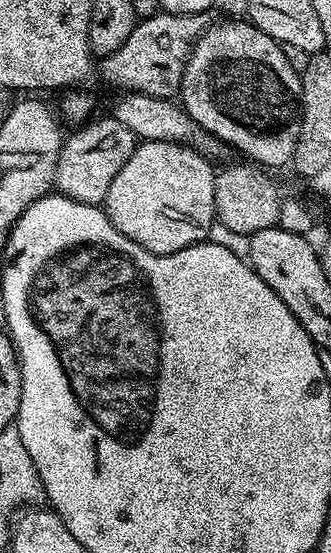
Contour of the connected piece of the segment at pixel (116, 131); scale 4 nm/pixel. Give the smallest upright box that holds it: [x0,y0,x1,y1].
[54,117,136,204]

